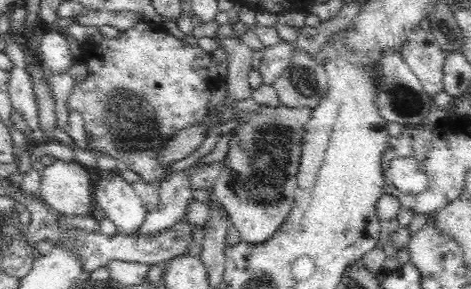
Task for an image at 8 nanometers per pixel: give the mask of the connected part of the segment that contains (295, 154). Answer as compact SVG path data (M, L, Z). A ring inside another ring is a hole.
M281 104L279 107L263 107L260 113L245 115L237 118L241 122L234 131L230 142L230 149L226 156L226 167L220 177L209 188L211 195L219 200L226 216L238 230L240 240L244 240L250 247L264 247L269 239L284 226L296 203L298 180L296 174L300 166L299 140L306 133L305 125L311 120L313 108L308 106L289 107Z

